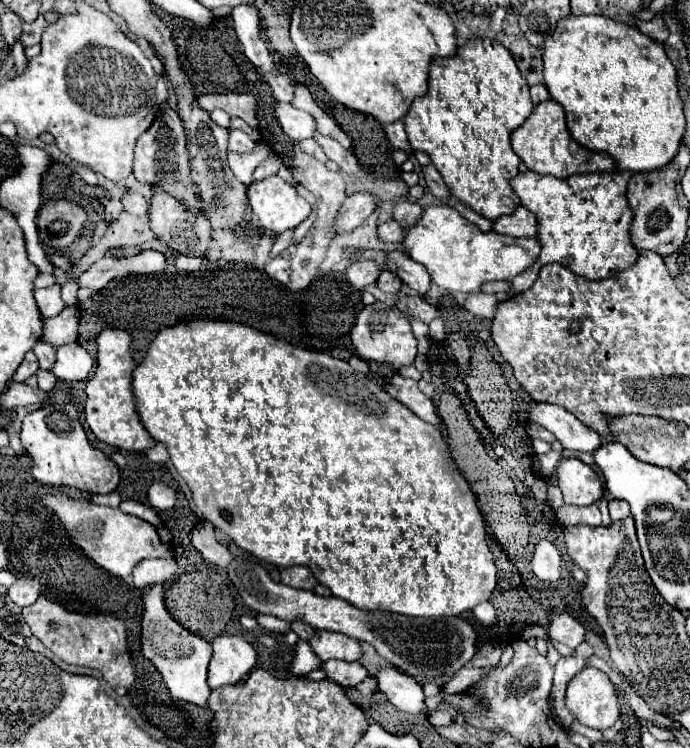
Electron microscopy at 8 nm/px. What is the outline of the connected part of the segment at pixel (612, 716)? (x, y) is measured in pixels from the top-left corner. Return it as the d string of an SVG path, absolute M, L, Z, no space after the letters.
M593 667L579 671L567 685L567 709L587 727L603 731L619 719L617 693L609 677Z

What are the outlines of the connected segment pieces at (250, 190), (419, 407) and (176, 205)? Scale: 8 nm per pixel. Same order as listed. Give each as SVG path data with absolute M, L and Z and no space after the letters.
M277 175L253 181L247 187L247 197L261 227L273 233L297 227L311 213L309 203L297 193L297 189Z
M393 375L389 385L387 385L387 391L397 399L401 401L405 407L409 407L415 415L419 415L423 421L427 421L429 425L433 425L435 429L441 427L441 421L435 413L435 405L429 397L425 397L419 387L417 387L417 381L413 379L405 379L401 375Z
M157 185L151 187L153 195L151 195L151 211L149 211L149 219L151 219L151 229L157 233L159 239L163 239L171 249L185 253L185 255L203 255L207 253L207 245L209 245L209 233L211 233L211 225L205 217L201 217L201 213L191 213L187 209L187 205L181 205L181 201L169 197L163 189L157 189Z

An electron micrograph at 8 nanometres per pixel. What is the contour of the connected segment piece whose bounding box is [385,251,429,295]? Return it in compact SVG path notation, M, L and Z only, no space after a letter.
M385 251L385 257L389 257L393 273L401 277L401 281L415 293L425 295L429 291L429 273L425 273L425 267L417 265L417 261L409 261L409 257L405 257L405 251Z

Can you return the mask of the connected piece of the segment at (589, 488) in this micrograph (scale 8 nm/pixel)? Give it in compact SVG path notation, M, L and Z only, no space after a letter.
M561 459L557 467L557 485L569 505L591 505L605 493L597 473L579 459Z

